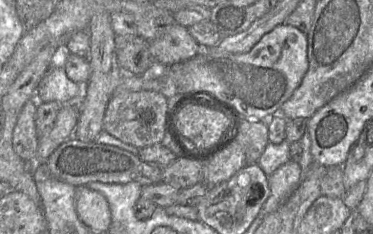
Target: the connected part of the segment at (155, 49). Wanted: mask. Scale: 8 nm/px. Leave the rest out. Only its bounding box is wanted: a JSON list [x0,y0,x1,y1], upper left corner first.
[150,23,202,67]

